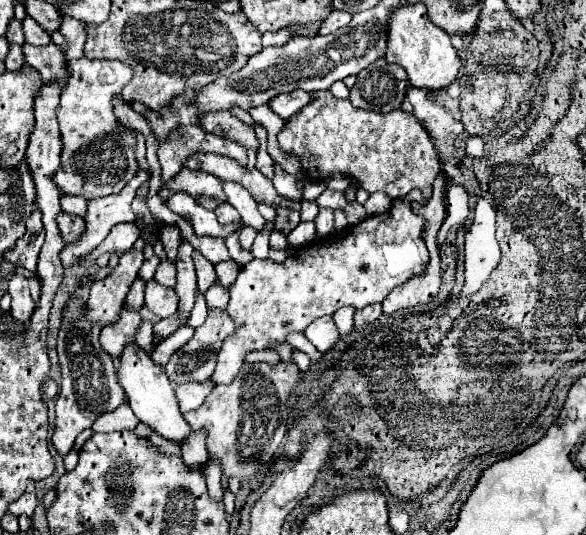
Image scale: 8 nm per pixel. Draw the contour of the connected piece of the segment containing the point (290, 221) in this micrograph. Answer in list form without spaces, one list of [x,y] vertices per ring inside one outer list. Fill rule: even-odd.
[[[274,206],[274,210],[278,212],[276,222],[274,222],[276,230],[282,230],[284,234],[288,234],[292,228],[296,228],[300,224],[298,210],[292,210],[292,208],[286,208],[286,206]]]

